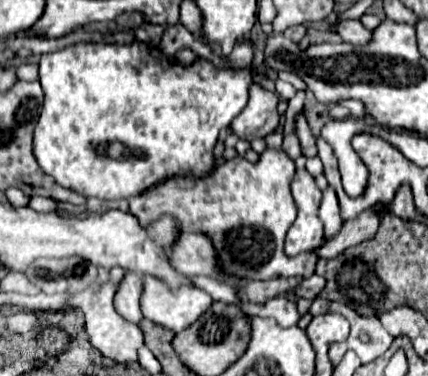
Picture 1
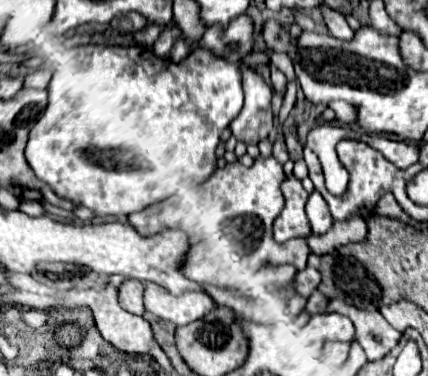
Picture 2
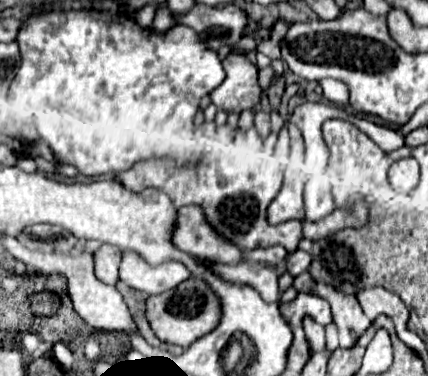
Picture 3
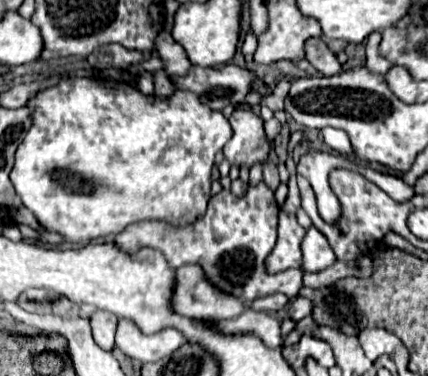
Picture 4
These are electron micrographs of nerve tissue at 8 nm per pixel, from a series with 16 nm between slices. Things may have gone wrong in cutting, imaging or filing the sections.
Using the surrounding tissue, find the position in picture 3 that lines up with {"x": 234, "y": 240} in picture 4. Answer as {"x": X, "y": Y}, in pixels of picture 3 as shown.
{"x": 239, "y": 184}

